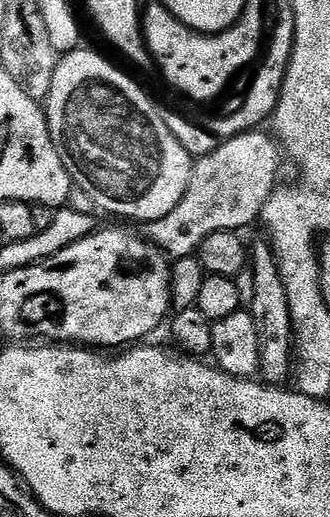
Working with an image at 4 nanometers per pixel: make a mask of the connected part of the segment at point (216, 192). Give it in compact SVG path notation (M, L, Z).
M263 133L238 134L236 138L220 141L209 156L198 159L192 165L191 179L177 208L169 216L161 216L161 220L146 223L147 241L160 246L172 259L189 258L198 251L205 236L222 230L243 232L246 226L258 223L267 197L280 181L279 169L285 163L278 141L270 133Z

